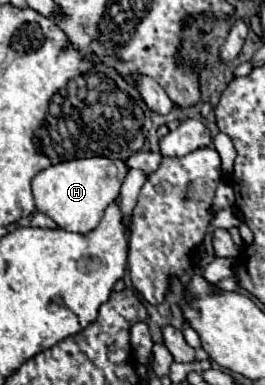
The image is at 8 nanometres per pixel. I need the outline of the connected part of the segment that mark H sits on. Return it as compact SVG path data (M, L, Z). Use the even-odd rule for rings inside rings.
M104 156L78 158L52 164L50 168L38 172L32 180L32 192L36 208L46 216L50 216L60 228L68 232L86 234L100 224L106 206L114 198L118 198L124 178L126 178L126 164L122 160L112 160Z

